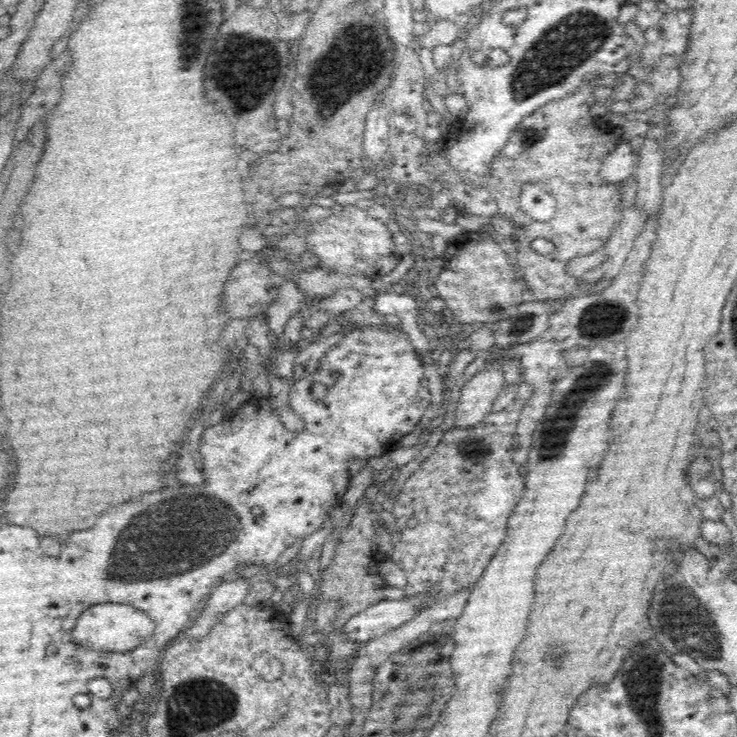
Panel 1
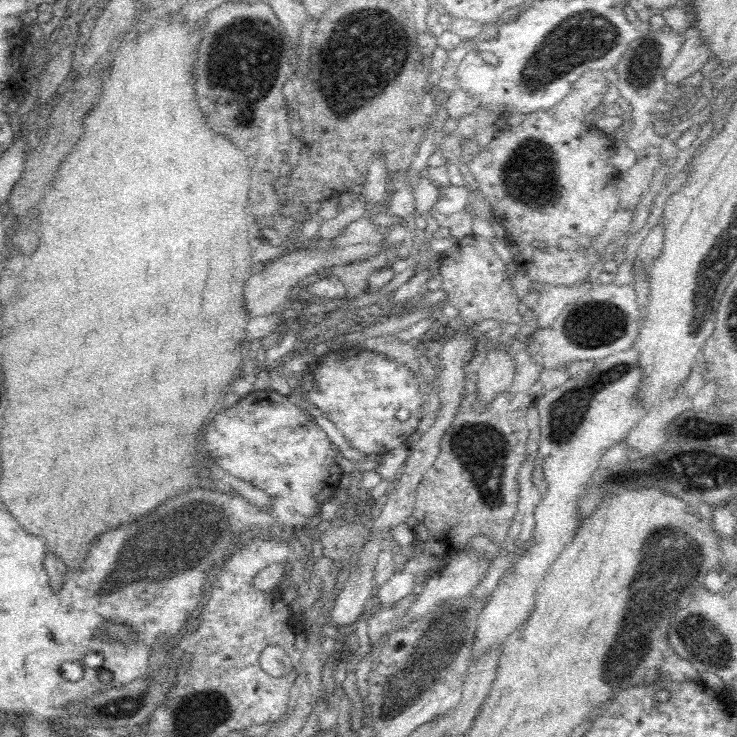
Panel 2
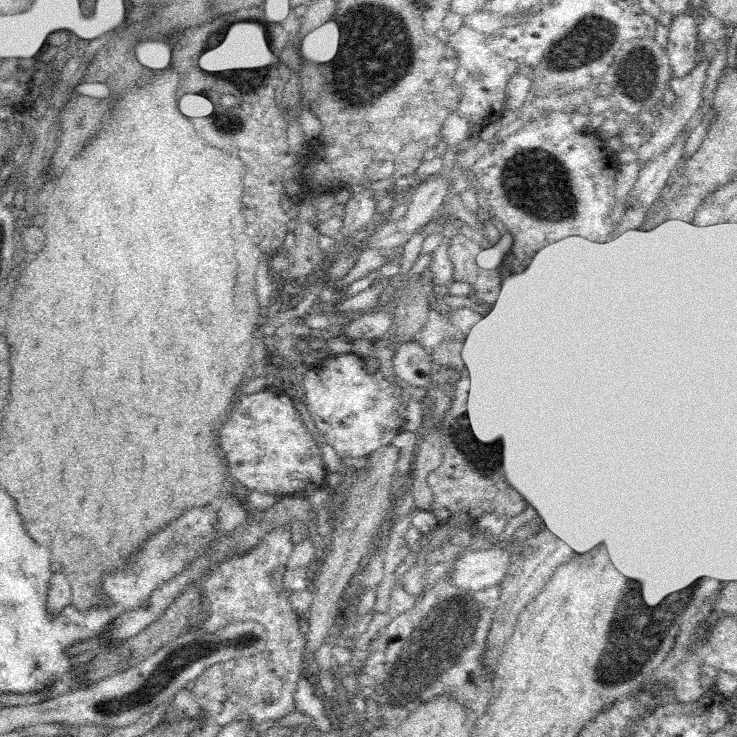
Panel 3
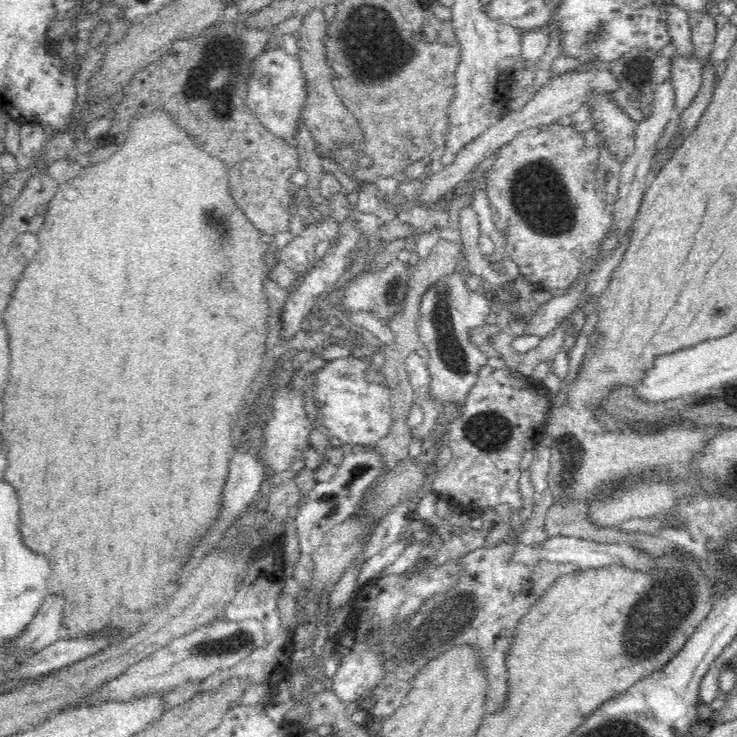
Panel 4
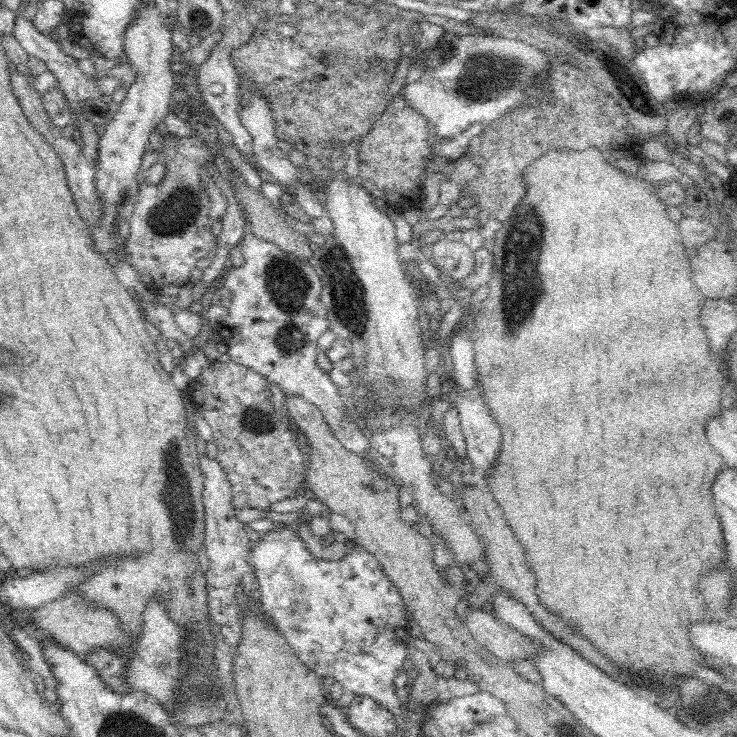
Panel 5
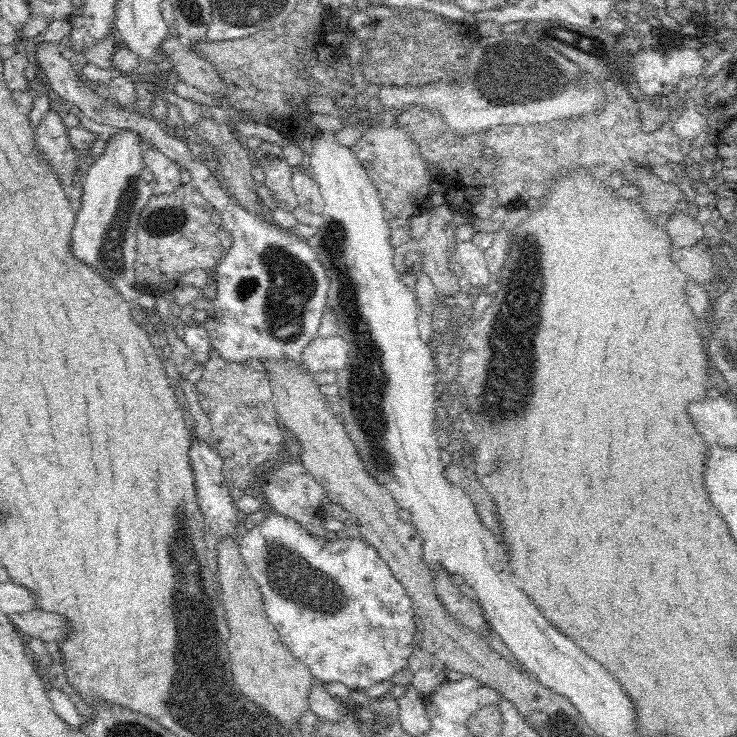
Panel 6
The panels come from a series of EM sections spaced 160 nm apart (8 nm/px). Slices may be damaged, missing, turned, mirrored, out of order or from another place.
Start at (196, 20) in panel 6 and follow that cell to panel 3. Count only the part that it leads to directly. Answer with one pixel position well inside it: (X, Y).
(485, 22)

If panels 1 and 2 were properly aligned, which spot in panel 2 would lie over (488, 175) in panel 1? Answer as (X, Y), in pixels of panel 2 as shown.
(489, 177)

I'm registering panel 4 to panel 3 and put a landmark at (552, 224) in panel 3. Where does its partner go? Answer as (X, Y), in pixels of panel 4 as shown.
(542, 229)

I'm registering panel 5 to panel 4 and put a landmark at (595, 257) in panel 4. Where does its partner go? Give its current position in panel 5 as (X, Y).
(131, 253)

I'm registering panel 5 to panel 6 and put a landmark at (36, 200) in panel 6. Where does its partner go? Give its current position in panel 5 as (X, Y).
(36, 200)

